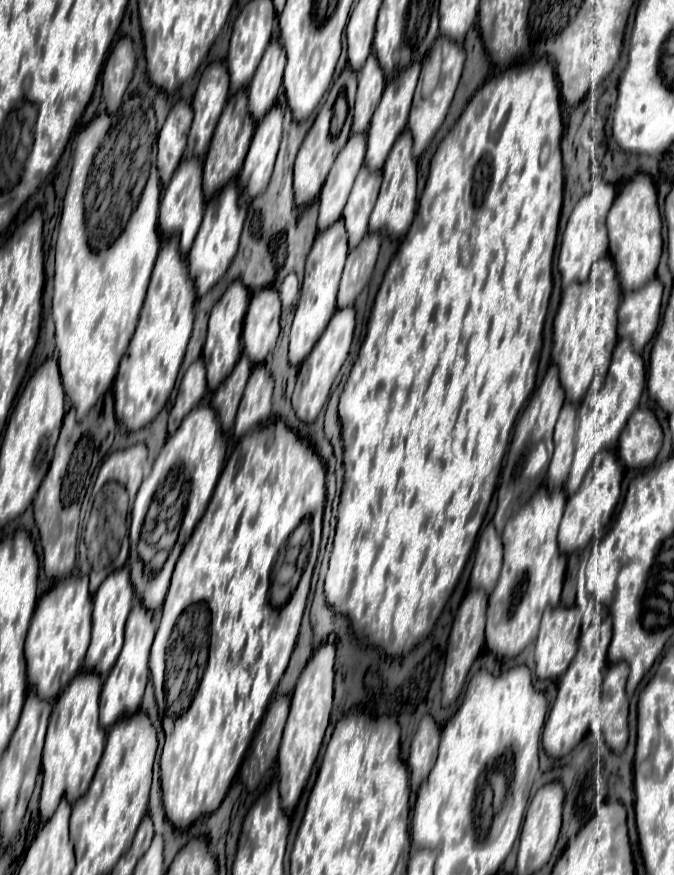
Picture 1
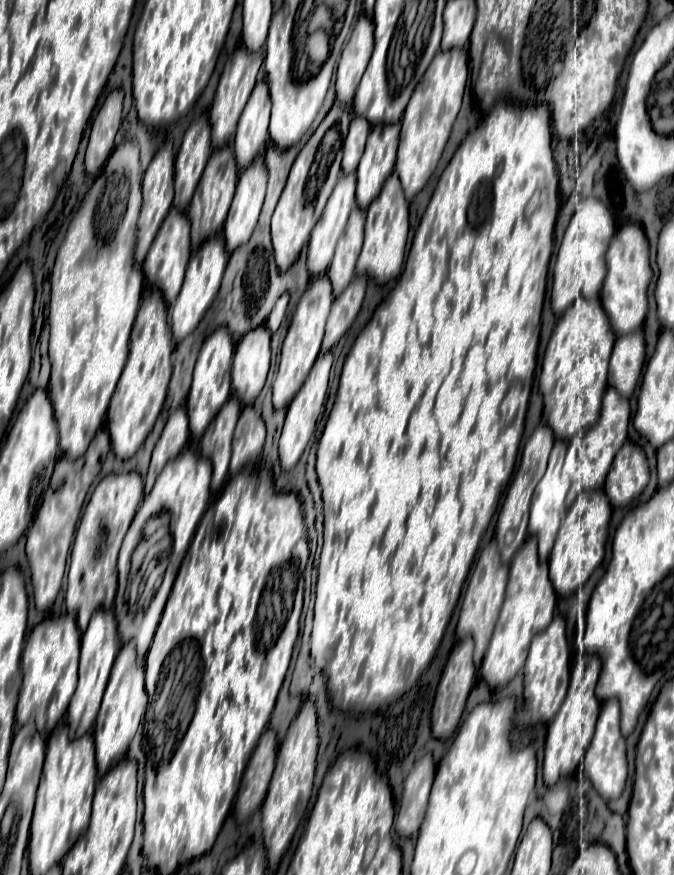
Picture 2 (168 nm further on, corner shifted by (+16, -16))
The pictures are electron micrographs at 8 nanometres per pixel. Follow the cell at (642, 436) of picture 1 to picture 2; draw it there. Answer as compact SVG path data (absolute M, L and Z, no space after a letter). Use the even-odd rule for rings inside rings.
M626 442L624 448L616 454L616 460L608 472L604 492L614 506L626 508L644 492L644 488L648 486L648 478L650 470L642 448Z

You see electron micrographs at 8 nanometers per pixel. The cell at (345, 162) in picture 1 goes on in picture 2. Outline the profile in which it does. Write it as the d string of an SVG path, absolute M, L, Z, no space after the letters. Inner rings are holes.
M344 172L338 178L338 184L326 204L326 210L318 224L312 230L312 238L308 244L308 270L312 276L326 274L328 264L332 262L332 252L344 228L348 224L348 216L356 206L356 178Z

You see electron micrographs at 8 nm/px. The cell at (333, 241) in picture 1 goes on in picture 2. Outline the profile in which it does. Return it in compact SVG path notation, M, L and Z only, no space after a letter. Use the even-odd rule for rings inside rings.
M320 276L314 278L308 286L308 290L304 292L304 296L300 298L296 312L292 316L284 346L282 346L282 360L280 360L280 368L278 368L278 376L274 380L274 408L286 408L292 402L292 396L296 396L296 392L300 390L300 384L304 384L304 380L308 378L308 372L312 370L318 354L320 354L320 346L322 346L322 336L324 336L324 326L326 326L326 312L330 312L332 306L332 286L328 276Z

